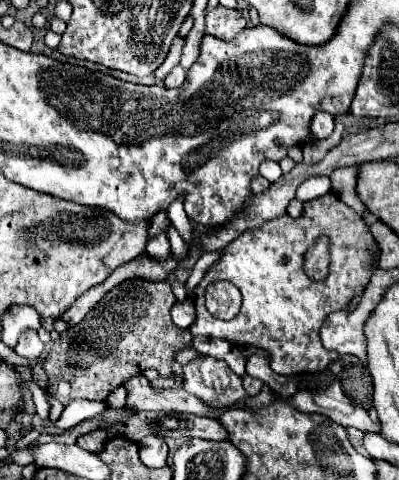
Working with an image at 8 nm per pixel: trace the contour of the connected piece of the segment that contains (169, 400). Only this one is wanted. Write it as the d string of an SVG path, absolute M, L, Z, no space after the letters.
M137 376L133 380L125 382L129 390L129 398L125 408L133 410L157 410L157 412L191 412L197 416L207 416L207 412L213 412L209 404L199 400L197 396L189 394L181 386L173 388L155 388L145 376Z

